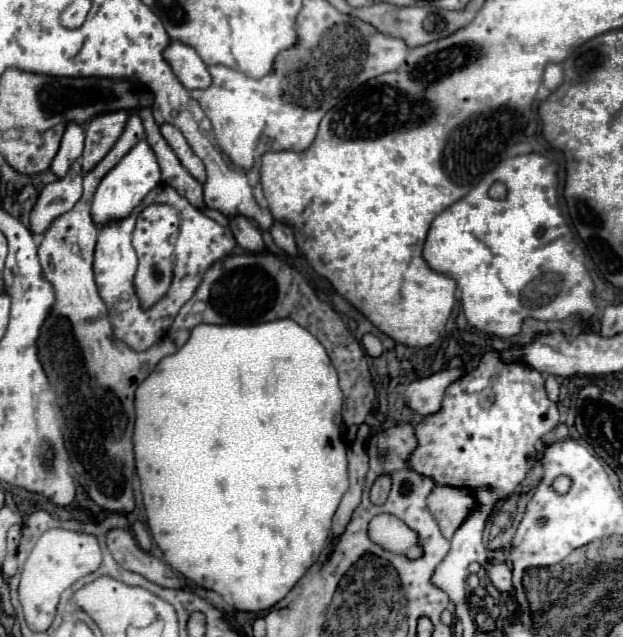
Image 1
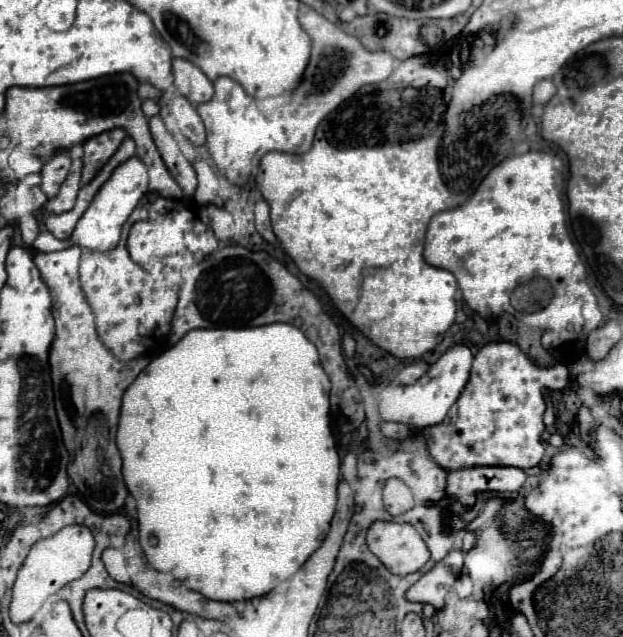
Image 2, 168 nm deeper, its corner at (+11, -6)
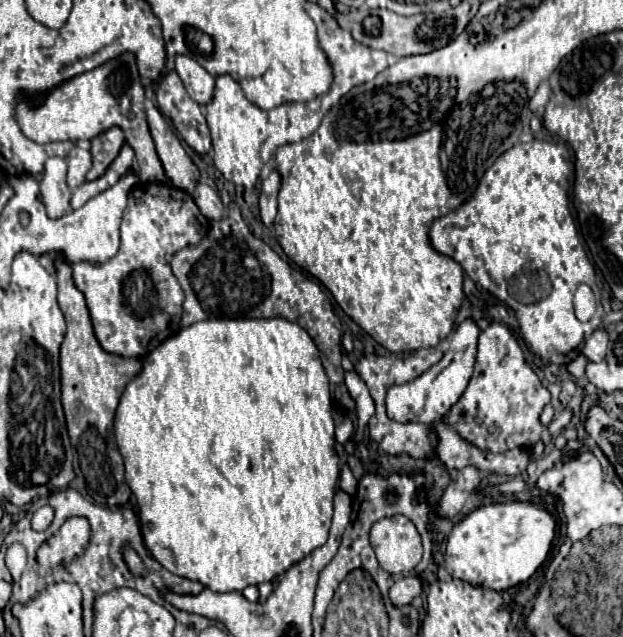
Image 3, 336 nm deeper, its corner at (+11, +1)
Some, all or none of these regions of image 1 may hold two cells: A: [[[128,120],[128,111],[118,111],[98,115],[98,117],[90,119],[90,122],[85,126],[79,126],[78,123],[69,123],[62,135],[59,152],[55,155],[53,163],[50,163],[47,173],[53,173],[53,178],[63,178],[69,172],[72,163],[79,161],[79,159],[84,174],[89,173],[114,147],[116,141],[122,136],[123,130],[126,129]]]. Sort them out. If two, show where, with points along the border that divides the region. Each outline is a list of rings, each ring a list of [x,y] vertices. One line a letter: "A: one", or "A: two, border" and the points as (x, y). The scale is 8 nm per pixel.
A: two, border (85, 126), (83, 128), (83, 150), (80, 159)

